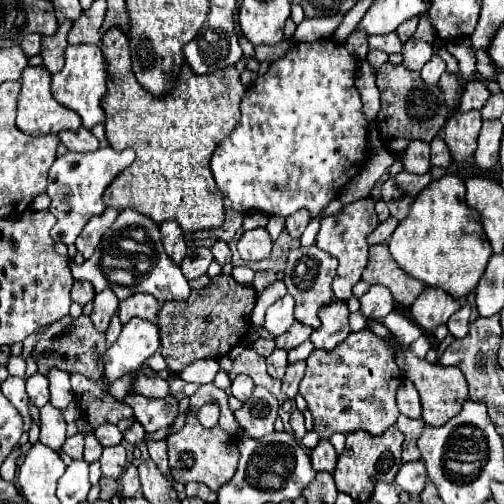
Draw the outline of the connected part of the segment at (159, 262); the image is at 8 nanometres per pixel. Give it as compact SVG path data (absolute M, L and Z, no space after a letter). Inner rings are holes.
M122 210L114 224L106 230L106 236L102 236L94 254L82 264L74 264L70 270L74 280L88 280L96 292L110 288L118 300L126 300L136 292L152 294L160 304L168 300L186 300L190 296L188 280L166 256L160 240L160 226L154 224L154 220L148 220L148 216L132 210ZM130 230L134 230L134 238L130 238Z

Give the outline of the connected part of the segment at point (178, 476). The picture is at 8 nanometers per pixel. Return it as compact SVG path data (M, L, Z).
M194 412L186 414L184 426L168 436L168 454L170 454L170 474L176 482L200 482L206 484L212 492L218 492L224 484L228 484L238 466L238 442L234 436L226 434L218 424L214 428L202 428L198 424L198 416Z

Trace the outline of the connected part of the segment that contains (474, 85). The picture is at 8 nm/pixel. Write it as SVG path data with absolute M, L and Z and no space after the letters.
M476 80L476 82L470 82L462 94L462 100L460 100L460 110L462 112L468 112L468 110L480 110L486 100L490 98L490 92L486 90L484 82L482 80Z

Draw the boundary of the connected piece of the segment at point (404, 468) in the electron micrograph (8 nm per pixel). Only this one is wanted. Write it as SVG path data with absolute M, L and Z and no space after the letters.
M414 460L414 462L404 462L398 470L398 476L396 476L396 484L408 492L412 498L418 498L420 492L424 490L428 482L428 476L426 476L426 468L422 464L422 460Z

